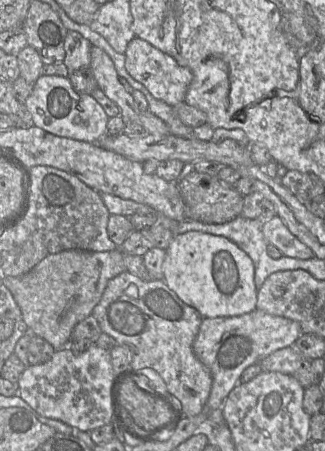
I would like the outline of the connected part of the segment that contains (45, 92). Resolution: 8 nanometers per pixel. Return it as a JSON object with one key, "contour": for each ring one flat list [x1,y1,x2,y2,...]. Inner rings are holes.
{"contour":[[41,75,24,103,35,126,60,137,97,143,107,134,109,116,91,94,78,93,69,78]]}

